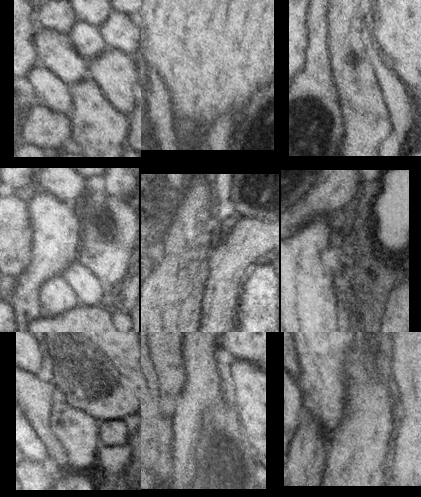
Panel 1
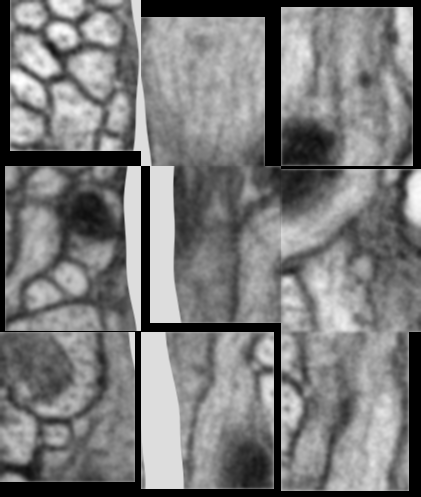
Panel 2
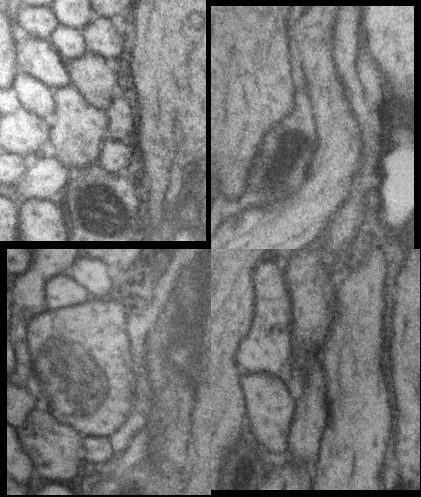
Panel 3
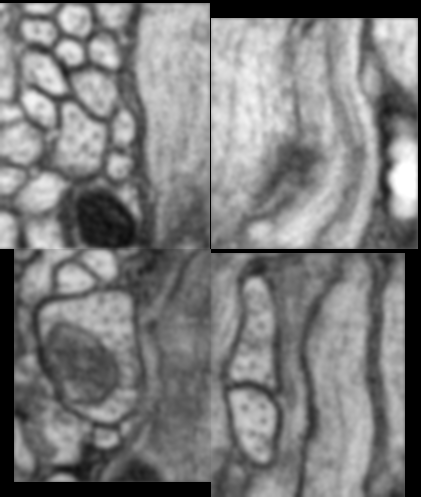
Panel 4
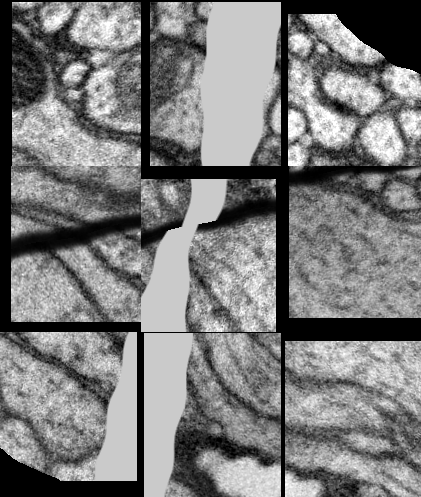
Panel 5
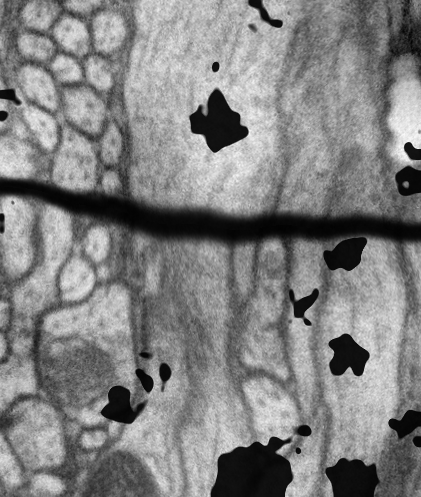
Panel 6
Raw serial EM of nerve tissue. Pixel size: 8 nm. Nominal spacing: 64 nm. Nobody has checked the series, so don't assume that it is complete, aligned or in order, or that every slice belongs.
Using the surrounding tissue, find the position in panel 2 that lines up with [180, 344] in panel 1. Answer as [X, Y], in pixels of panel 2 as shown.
[209, 345]

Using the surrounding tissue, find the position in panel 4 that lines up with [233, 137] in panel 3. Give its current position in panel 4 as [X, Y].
[237, 148]

